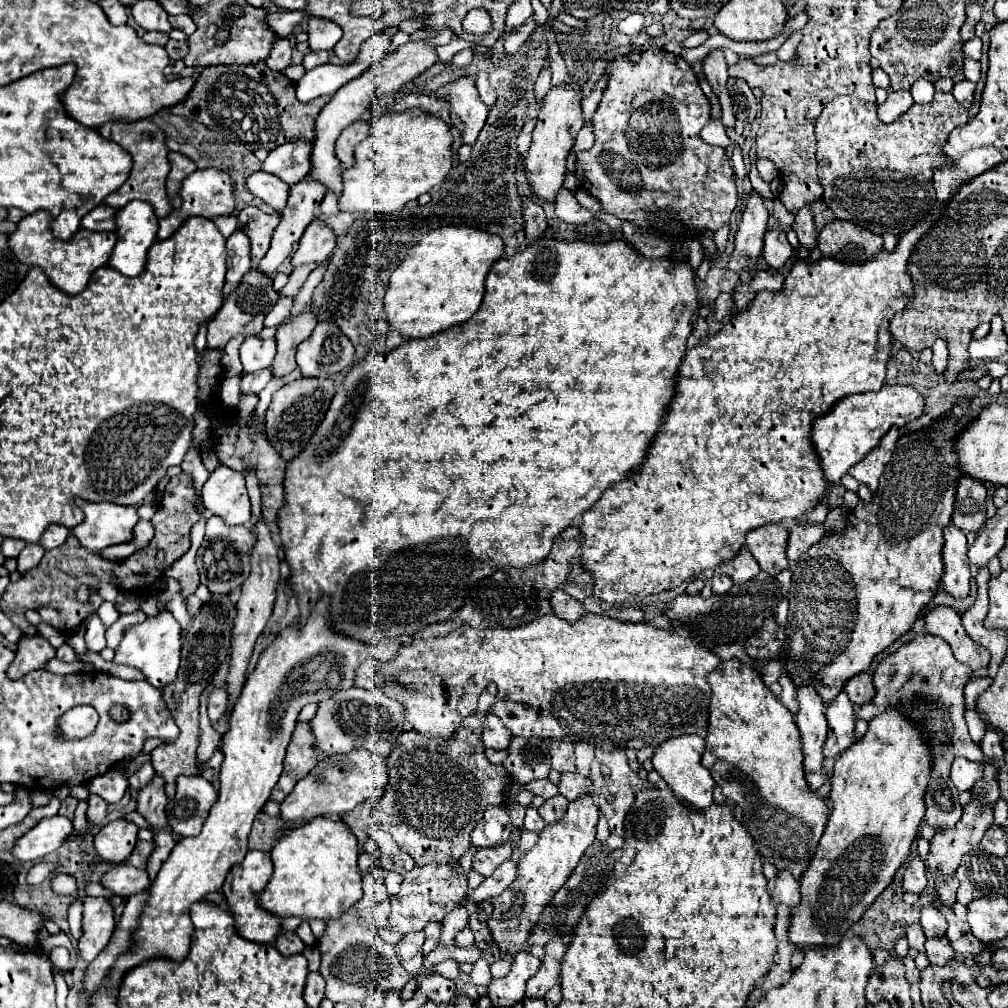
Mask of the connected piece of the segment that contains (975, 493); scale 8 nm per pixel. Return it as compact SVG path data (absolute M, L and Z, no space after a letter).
M961 476L955 492L955 510L951 522L963 532L977 532L985 522L987 508L987 488L979 480Z

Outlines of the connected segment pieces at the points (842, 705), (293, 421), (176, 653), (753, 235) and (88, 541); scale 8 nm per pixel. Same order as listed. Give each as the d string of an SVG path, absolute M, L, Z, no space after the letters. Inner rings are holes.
M841 692L835 702L827 706L827 722L829 732L823 744L825 758L835 758L843 754L857 738L855 738L855 708L845 692Z
M299 378L273 394L273 400L265 414L265 432L269 442L285 460L295 458L305 448L305 444L321 424L333 394L335 384L331 378Z
M161 610L157 618L147 618L143 624L127 626L123 632L123 640L115 650L117 664L127 664L145 674L145 680L155 688L163 688L177 678L179 662L181 662L181 626L179 622L167 612Z
M751 192L747 198L747 208L743 212L739 232L735 236L735 250L729 260L729 268L733 272L741 272L743 268L751 270L751 266L761 256L763 248L763 234L767 232L769 212L763 204L759 192Z
M75 500L75 504L85 512L85 522L75 526L71 534L79 538L83 548L101 552L111 544L133 540L133 528L139 522L137 510L133 506L87 500Z

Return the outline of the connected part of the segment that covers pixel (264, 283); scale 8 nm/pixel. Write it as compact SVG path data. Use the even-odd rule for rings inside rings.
M251 268L243 276L243 282L237 286L237 290L233 290L225 298L225 304L219 310L219 314L207 324L207 348L225 348L225 344L237 334L243 334L243 336L259 334L265 328L263 326L265 316L271 312L277 298L279 296L273 290L273 278L267 274L259 274L259 270Z

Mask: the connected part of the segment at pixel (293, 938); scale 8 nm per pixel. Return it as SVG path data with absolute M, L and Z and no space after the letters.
M283 932L279 934L279 938L275 940L275 948L283 954L283 956L293 956L293 954L301 954L305 944L301 942L301 938L295 932Z

